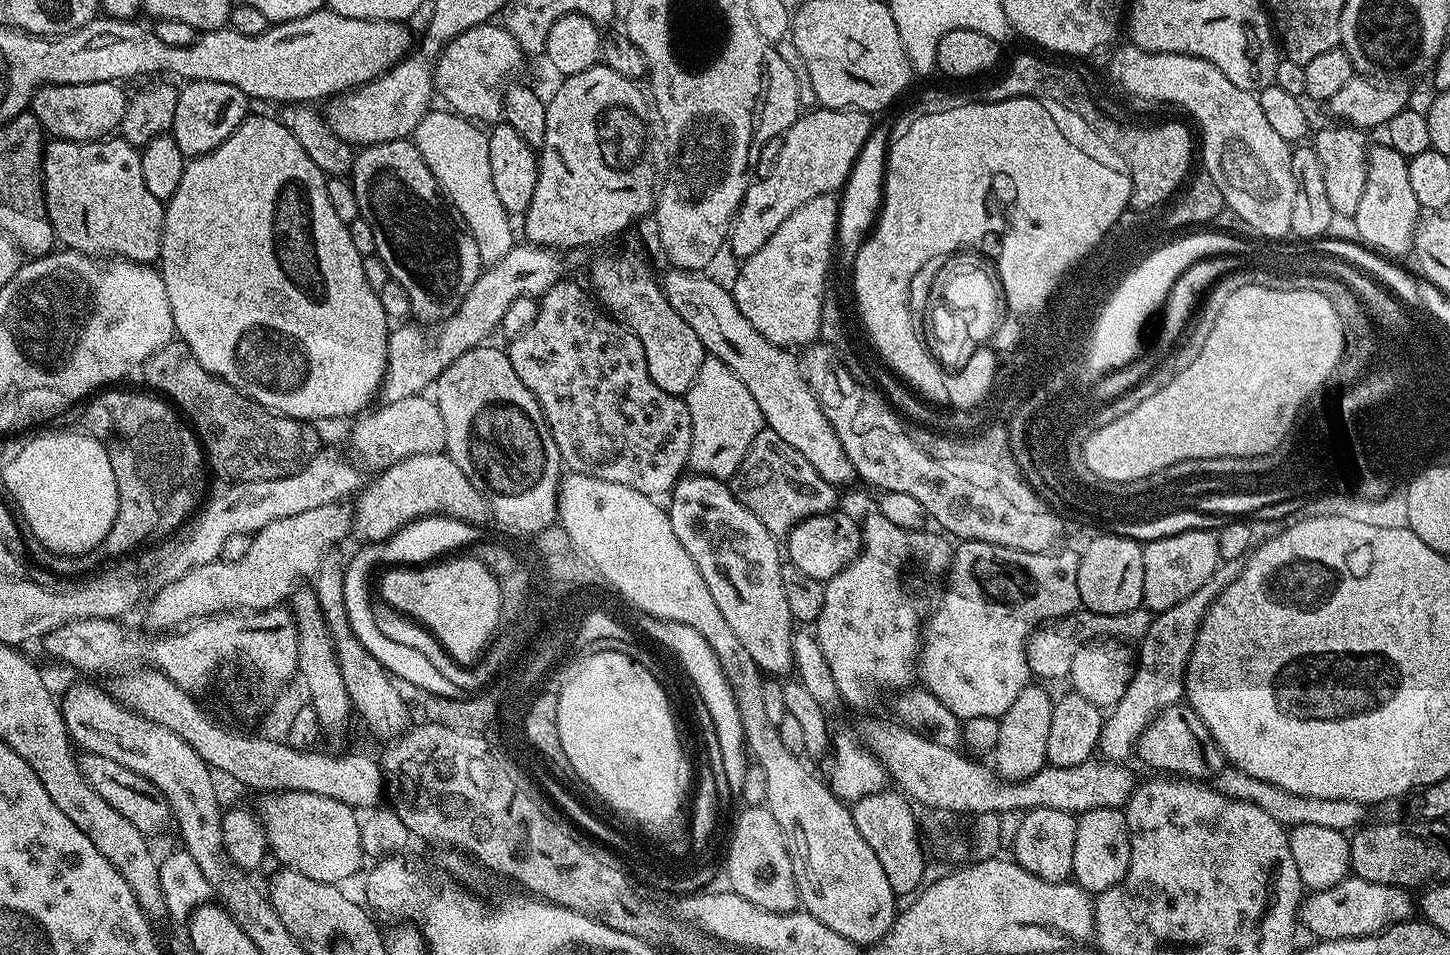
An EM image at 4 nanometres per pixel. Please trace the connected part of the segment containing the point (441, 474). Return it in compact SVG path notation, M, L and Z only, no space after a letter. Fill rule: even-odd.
M444 452L414 454L391 464L377 476L380 476L377 480L369 484L367 481L361 487L354 500L354 528L365 536L365 541L387 540L401 527L420 517L451 516L477 526L489 519L490 509L484 495Z

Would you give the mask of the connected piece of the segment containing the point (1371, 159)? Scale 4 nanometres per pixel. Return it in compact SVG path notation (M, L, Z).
M1387 142L1369 147L1366 190L1362 190L1362 202L1354 217L1356 232L1368 248L1389 258L1400 258L1413 251L1416 226L1422 215L1418 198L1410 187L1408 160L1398 154Z

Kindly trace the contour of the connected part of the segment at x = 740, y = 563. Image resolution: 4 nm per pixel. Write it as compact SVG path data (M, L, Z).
M685 474L677 480L670 493L672 501L666 504L670 518L670 526L674 526L674 534L678 534L678 542L686 548L686 554L694 558L694 566L698 566L698 574L706 578L706 586L710 586L710 594L718 610L722 610L722 618L734 630L734 634L746 646L750 658L760 667L761 673L772 678L788 678L793 675L792 667L792 633L794 621L790 614L790 606L786 602L786 590L782 590L782 548L777 537L759 521L759 518L747 509L733 494L731 487L723 479L715 476Z

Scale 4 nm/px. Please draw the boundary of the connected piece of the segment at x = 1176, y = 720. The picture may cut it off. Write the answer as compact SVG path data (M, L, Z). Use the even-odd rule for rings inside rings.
M1171 704L1152 719L1152 724L1146 726L1146 730L1140 735L1134 752L1137 757L1140 755L1142 763L1162 771L1159 773L1177 774L1179 777L1198 781L1214 778L1226 766L1222 750L1208 733L1202 718L1198 718L1198 714L1190 706L1180 704Z

